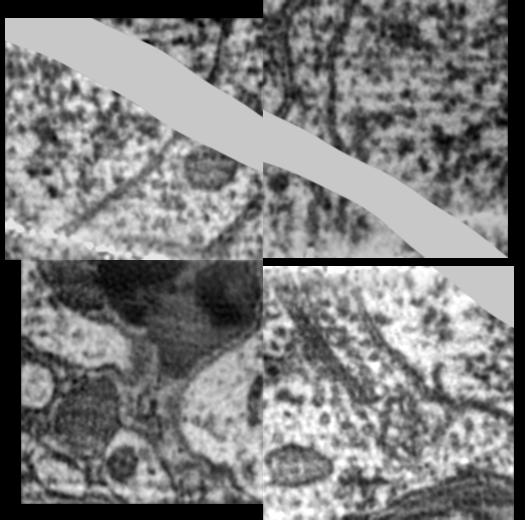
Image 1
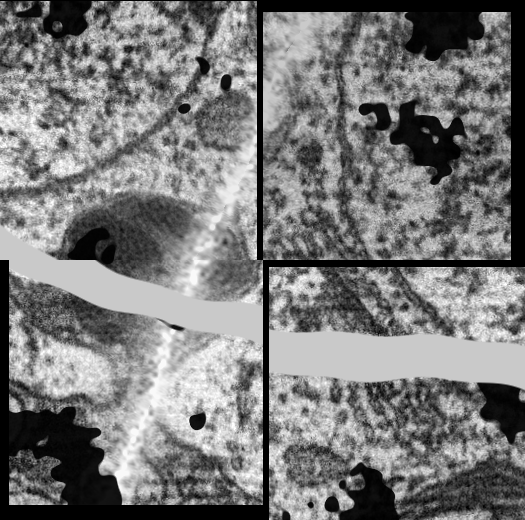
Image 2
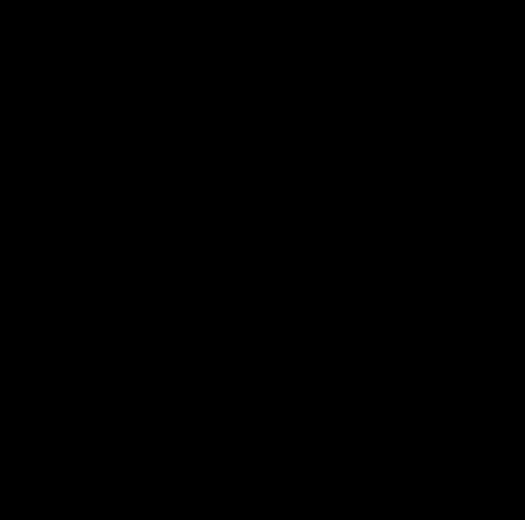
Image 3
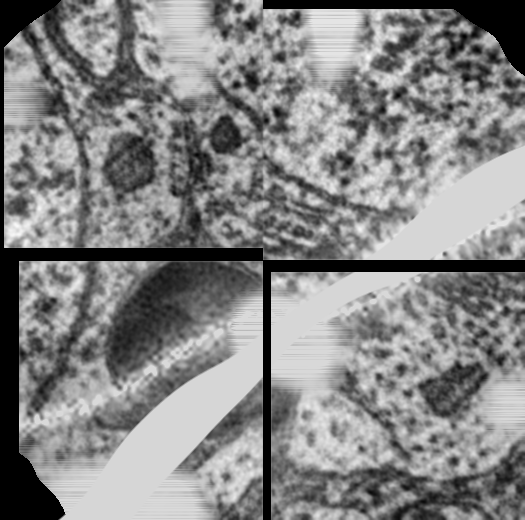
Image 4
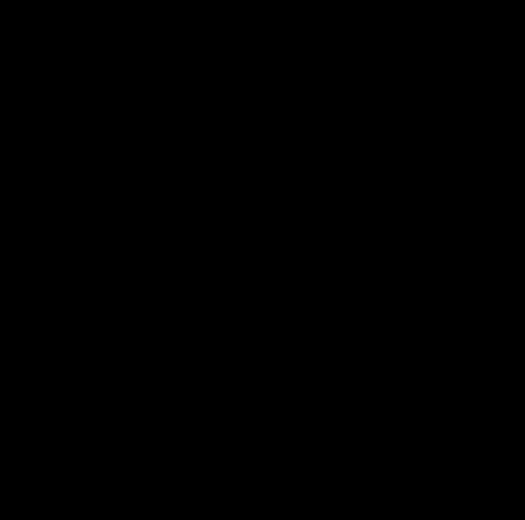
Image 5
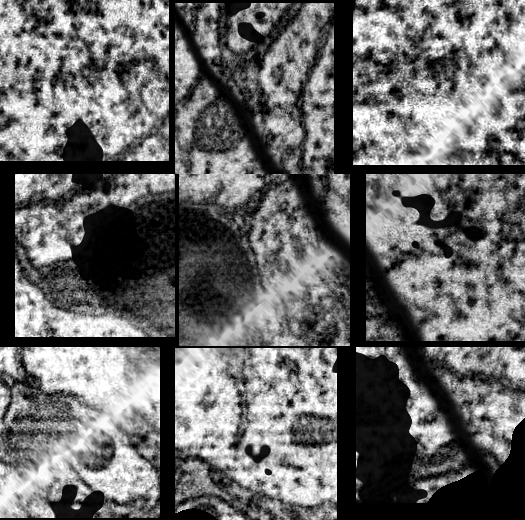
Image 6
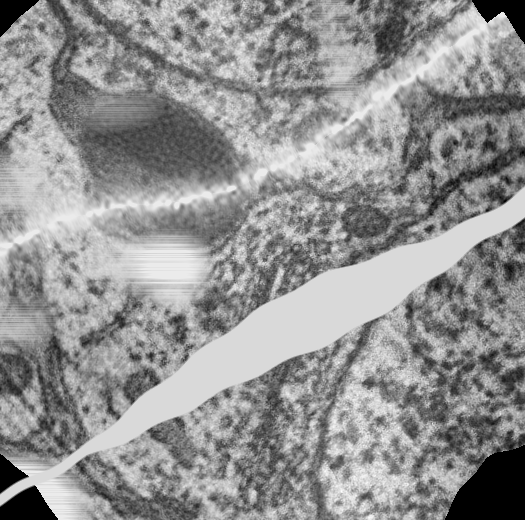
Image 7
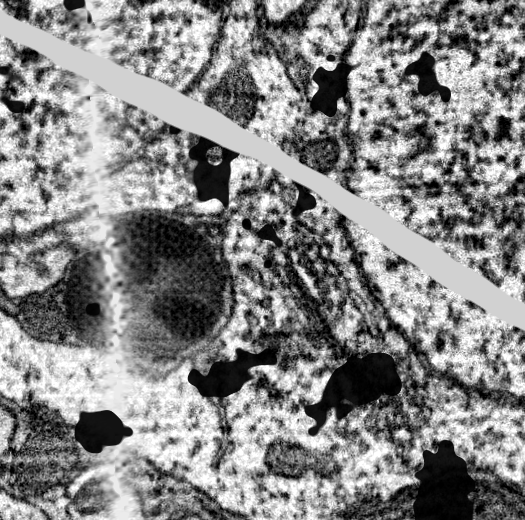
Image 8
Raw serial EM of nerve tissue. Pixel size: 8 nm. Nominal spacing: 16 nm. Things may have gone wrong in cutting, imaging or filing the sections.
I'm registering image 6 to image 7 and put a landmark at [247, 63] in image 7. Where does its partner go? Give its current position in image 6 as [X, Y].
[123, 121]

